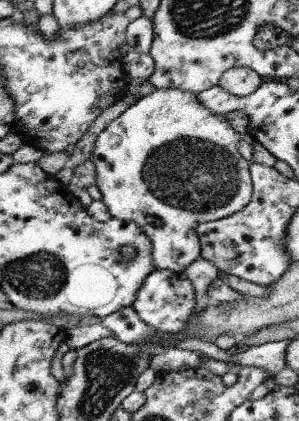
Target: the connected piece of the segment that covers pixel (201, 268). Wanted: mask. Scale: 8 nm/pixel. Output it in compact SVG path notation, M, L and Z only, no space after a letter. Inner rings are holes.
M199 257L181 272L189 280L194 293L195 307L192 312L199 315L212 301L207 297L207 287L217 278L218 270L207 260Z

